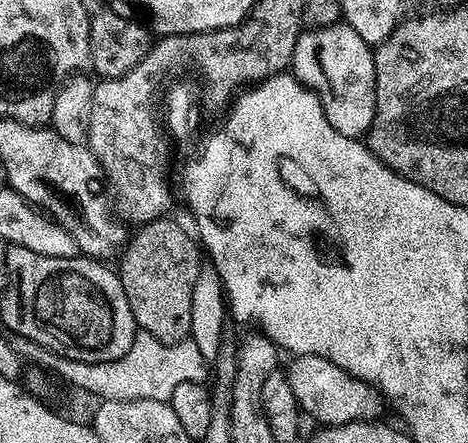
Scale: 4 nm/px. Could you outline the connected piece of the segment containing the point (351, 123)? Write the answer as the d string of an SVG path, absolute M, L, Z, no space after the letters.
M338 23L302 31L295 43L291 72L317 96L339 135L361 139L368 134L375 115L373 49L350 25Z

